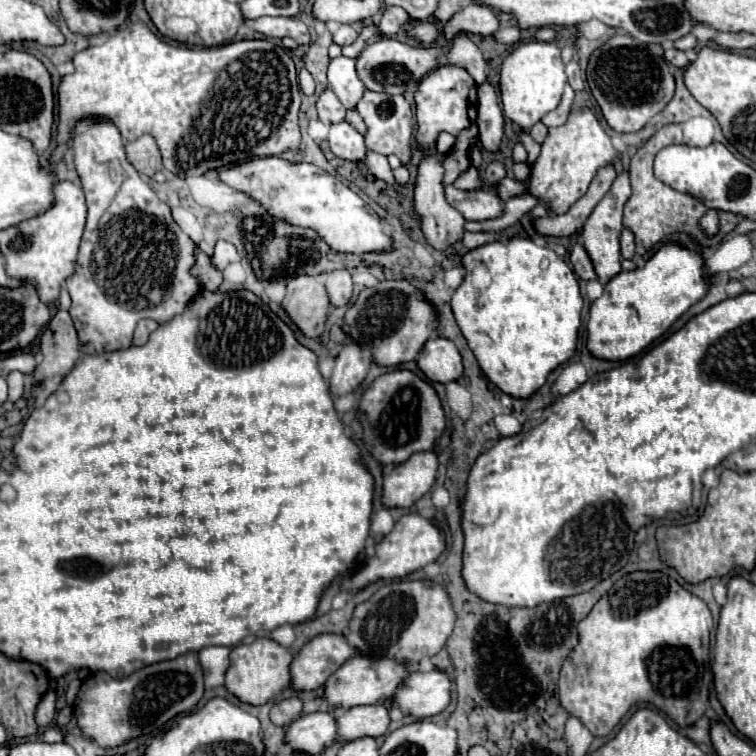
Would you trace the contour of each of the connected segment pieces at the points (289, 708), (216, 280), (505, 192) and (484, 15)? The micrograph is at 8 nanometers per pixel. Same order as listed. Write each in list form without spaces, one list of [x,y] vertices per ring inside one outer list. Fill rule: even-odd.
[[[291,696],[291,698],[285,698],[277,704],[273,704],[271,712],[269,712],[269,718],[275,726],[287,726],[289,722],[293,722],[295,718],[301,716],[301,700],[297,696]]]
[[[203,250],[197,252],[197,264],[195,264],[193,272],[197,272],[197,276],[199,276],[199,280],[201,280],[201,286],[203,286],[205,290],[215,292],[215,290],[221,286],[221,282],[223,282],[221,272],[215,270],[215,268],[209,264],[209,256],[207,256]]]
[[[505,178],[497,184],[497,190],[499,190],[499,196],[501,200],[509,200],[517,194],[523,194],[523,188],[521,188],[521,182],[517,182],[515,178]]]
[[[471,2],[465,10],[457,12],[447,24],[443,24],[441,34],[447,42],[453,42],[459,30],[477,30],[479,36],[493,36],[493,32],[499,30],[499,20],[489,6]]]

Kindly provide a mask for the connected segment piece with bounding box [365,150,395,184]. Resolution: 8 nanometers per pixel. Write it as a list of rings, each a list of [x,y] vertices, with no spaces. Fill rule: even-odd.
[[[367,150],[365,154],[365,162],[369,166],[369,172],[375,176],[375,178],[381,178],[385,180],[387,184],[395,184],[393,180],[393,174],[391,174],[391,168],[389,168],[389,162],[383,154],[377,154],[373,150]]]

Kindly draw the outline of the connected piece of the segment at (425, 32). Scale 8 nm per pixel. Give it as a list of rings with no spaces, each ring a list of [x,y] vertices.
[[[413,22],[407,24],[407,32],[411,38],[417,38],[423,46],[429,46],[439,36],[439,26],[435,22]]]

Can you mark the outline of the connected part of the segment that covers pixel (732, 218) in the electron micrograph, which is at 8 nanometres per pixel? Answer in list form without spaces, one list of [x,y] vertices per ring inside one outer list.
[[[719,212],[719,220],[721,220],[721,234],[719,236],[727,236],[735,230],[735,226],[739,224],[739,218],[731,212]]]

